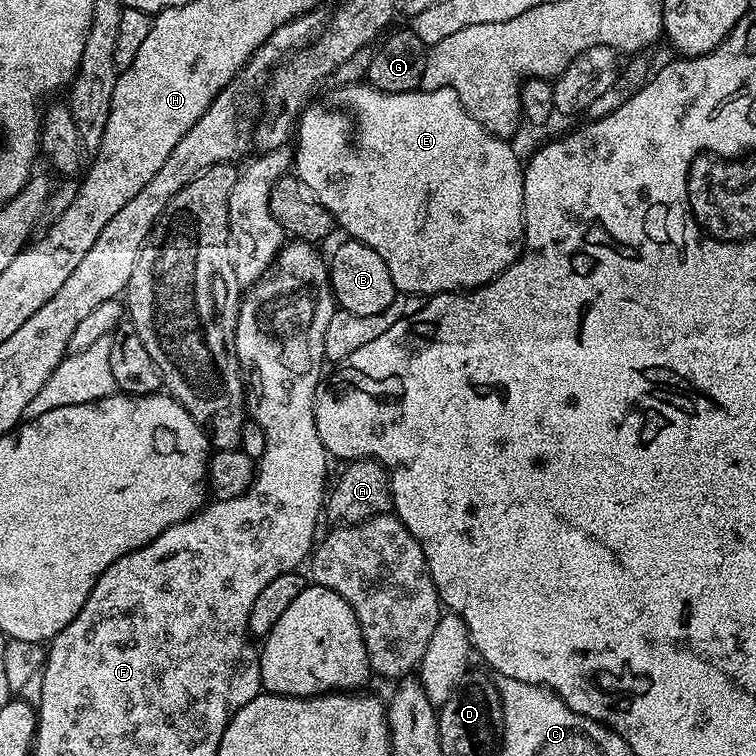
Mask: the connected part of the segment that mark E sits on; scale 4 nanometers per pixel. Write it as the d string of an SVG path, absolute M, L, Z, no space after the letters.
M352 82L340 86L321 104L309 103L294 128L294 172L301 184L332 216L337 225L348 231L347 235L376 250L393 278L397 293L417 292L420 298L435 296L437 292L463 292L483 288L494 278L520 259L524 251L524 169L507 139L493 136L465 110L453 88L433 88L415 92L390 94L372 87L367 82Z

